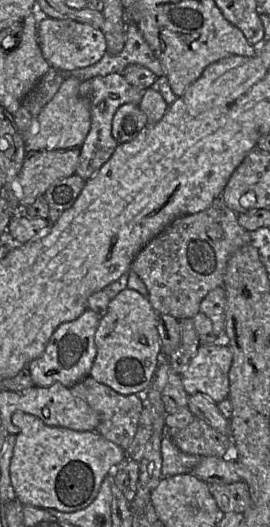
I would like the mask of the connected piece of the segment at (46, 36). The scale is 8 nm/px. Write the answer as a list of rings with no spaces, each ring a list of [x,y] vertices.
[[[42,16],[38,23],[38,42],[45,60],[59,72],[92,66],[107,52],[106,38],[100,29],[70,19]]]

